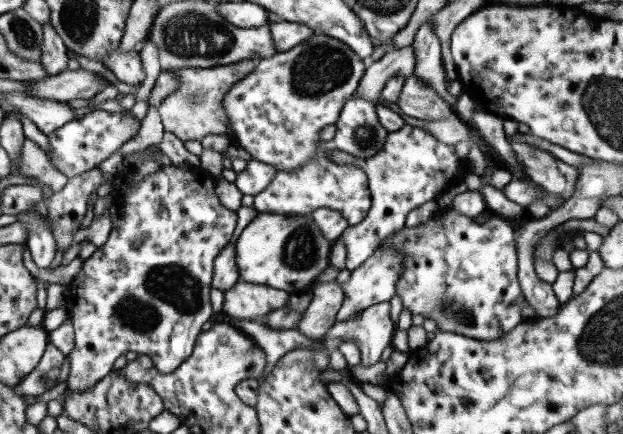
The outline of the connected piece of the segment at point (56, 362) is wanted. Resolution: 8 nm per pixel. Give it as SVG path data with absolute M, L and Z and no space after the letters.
M48 344L38 364L29 371L29 375L25 375L22 381L16 384L17 392L21 396L37 397L43 391L55 387L64 356L55 346Z

